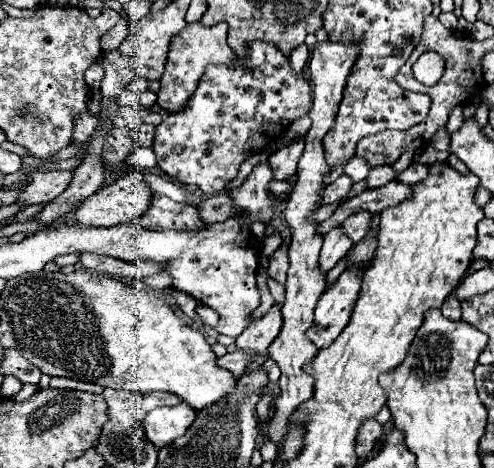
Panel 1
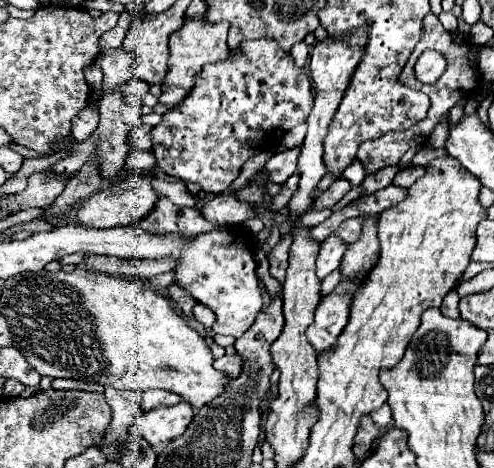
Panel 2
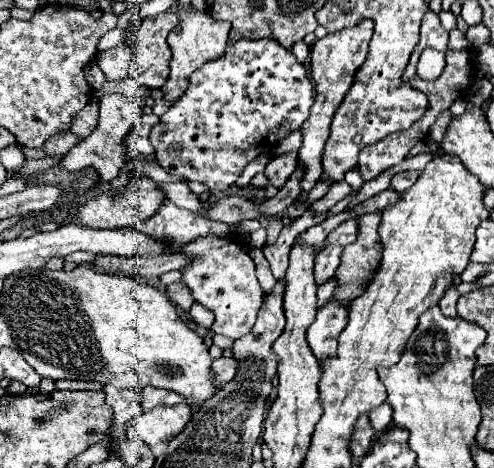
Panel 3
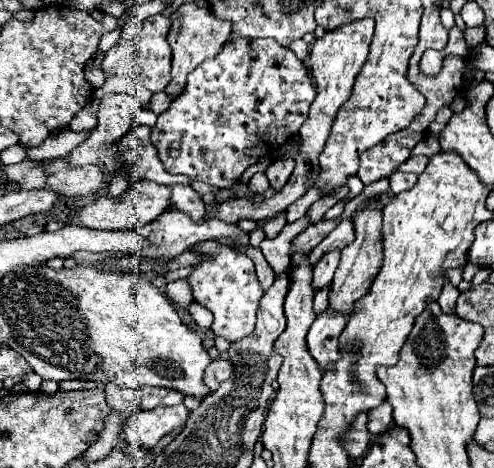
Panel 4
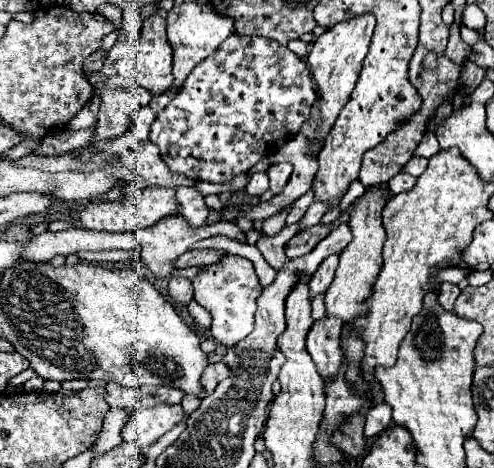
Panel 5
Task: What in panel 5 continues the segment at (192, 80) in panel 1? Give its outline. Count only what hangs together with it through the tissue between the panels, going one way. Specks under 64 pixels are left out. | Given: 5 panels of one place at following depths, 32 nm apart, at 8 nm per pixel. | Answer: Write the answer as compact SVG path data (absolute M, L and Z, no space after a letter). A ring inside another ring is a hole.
M184 2L180 6L174 6L168 12L168 42L174 50L174 64L172 64L174 82L170 90L178 90L184 84L186 76L192 72L192 68L200 64L206 56L212 56L230 34L232 34L232 19L216 16L210 4Z

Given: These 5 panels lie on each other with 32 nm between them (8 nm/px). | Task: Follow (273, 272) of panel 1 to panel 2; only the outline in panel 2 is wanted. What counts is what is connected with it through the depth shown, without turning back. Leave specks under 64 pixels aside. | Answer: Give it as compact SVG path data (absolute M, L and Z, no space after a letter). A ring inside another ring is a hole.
M292 232L282 236L280 244L268 254L268 262L270 262L270 276L274 276L278 282L284 282L286 276L286 268L288 268L288 248L292 244Z

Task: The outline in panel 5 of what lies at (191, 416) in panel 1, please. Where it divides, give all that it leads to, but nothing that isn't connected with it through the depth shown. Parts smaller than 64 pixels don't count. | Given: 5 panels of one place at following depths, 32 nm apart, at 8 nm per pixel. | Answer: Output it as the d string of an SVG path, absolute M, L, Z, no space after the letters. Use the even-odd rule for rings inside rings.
M158 404L154 408L138 408L128 418L122 428L122 440L136 444L140 450L148 450L160 436L170 432L184 418L182 404L166 406Z

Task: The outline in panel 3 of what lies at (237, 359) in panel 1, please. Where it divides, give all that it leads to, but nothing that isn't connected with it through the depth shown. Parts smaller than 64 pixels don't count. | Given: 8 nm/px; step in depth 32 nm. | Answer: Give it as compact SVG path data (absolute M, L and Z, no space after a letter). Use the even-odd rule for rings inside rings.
M222 356L212 362L212 370L218 374L220 382L230 382L238 372L238 360L234 356Z

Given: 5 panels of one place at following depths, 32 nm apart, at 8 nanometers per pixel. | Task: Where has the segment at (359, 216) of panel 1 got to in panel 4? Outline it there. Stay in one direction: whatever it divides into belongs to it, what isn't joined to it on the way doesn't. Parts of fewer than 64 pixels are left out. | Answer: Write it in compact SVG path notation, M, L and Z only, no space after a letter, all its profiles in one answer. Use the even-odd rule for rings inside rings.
M342 220L314 250L312 250L312 266L316 264L316 260L320 260L320 256L332 248L344 248L354 240L354 222L352 220Z

